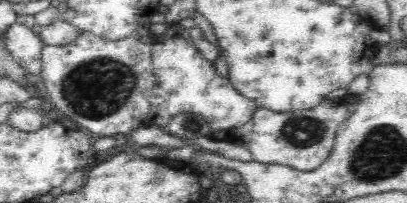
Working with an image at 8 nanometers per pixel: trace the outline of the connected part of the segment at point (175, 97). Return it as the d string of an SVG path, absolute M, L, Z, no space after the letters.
M174 34L172 37L154 38L149 47L155 85L148 101L150 111L145 125L156 125L166 130L176 115L202 116L214 131L228 131L246 125L252 119L256 104L244 97L230 84L227 77L216 71L214 62L206 59L196 48L190 36Z

